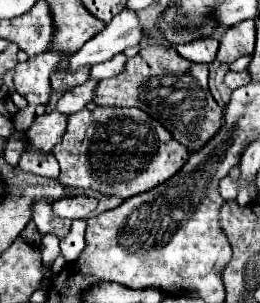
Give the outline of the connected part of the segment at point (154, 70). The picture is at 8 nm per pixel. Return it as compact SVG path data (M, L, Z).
M164 45L142 47L138 55L126 61L120 75L98 83L92 101L96 105L140 107L150 117L164 123L174 139L184 143L190 151L206 145L222 125L222 109L208 91L208 65L190 63L182 59L174 47Z

